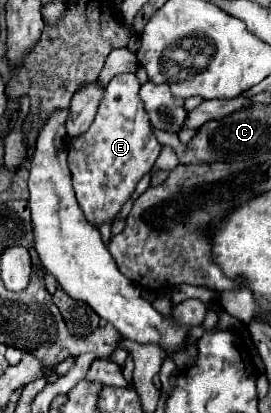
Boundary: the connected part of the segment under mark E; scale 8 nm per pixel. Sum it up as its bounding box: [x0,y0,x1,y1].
[69,74,163,226]

